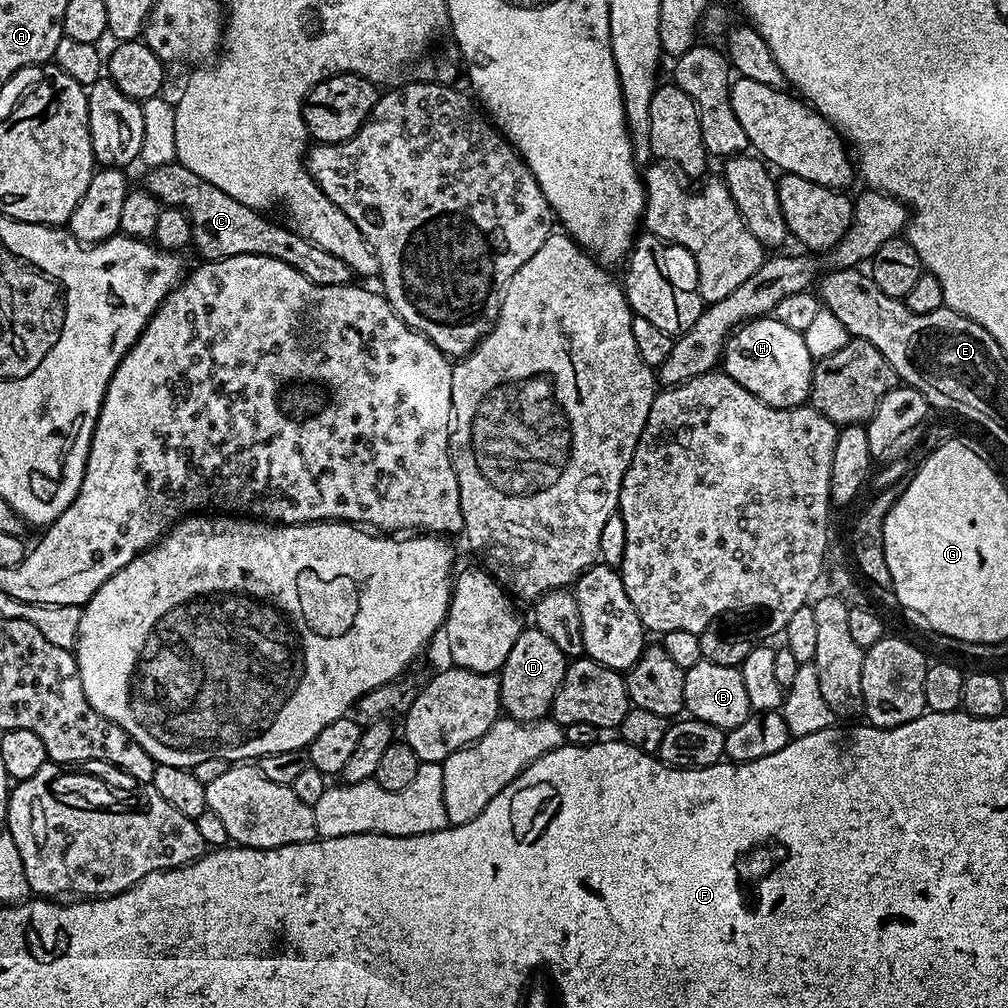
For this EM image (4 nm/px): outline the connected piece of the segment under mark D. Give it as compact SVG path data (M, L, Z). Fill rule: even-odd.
M535 626L525 627L498 671L501 709L513 720L531 722L545 719L551 713L554 694L558 694L558 686L562 686L569 663L569 657L558 650L542 630Z

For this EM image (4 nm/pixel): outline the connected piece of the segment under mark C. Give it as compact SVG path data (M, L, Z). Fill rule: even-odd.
M179 162L153 168L147 175L142 180L143 187L154 194L161 205L180 208L190 218L191 247L197 248L205 261L225 260L231 256L265 256L286 262L286 266L294 266L298 274L306 274L306 278L315 284L342 286L353 283L354 273L342 258L334 258L334 254L298 235L291 227L267 220L263 211L238 202L238 198L230 198L226 190L218 190L218 186L206 182L206 178L198 178L194 170L186 170L186 166Z

